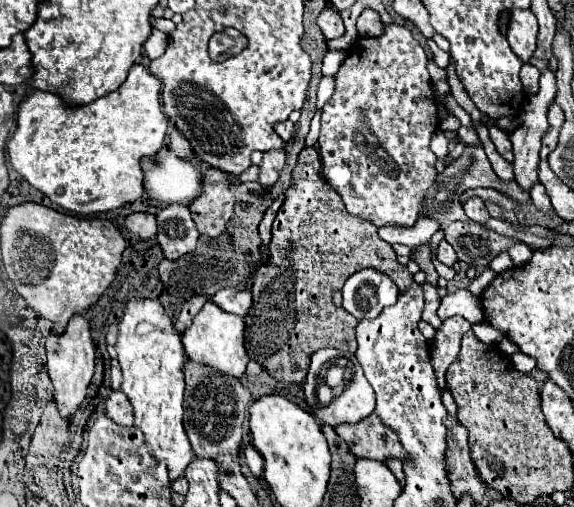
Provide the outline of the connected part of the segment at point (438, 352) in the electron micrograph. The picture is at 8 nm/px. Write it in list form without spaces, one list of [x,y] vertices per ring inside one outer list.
[[[456,315],[456,317],[450,317],[446,321],[442,321],[440,329],[436,329],[436,335],[434,335],[434,347],[430,351],[430,363],[434,367],[434,375],[436,375],[436,381],[438,381],[438,391],[442,393],[444,387],[446,387],[446,381],[444,381],[444,373],[446,369],[450,367],[450,363],[454,363],[454,359],[458,357],[458,347],[460,347],[460,339],[466,331],[470,331],[472,325]]]

